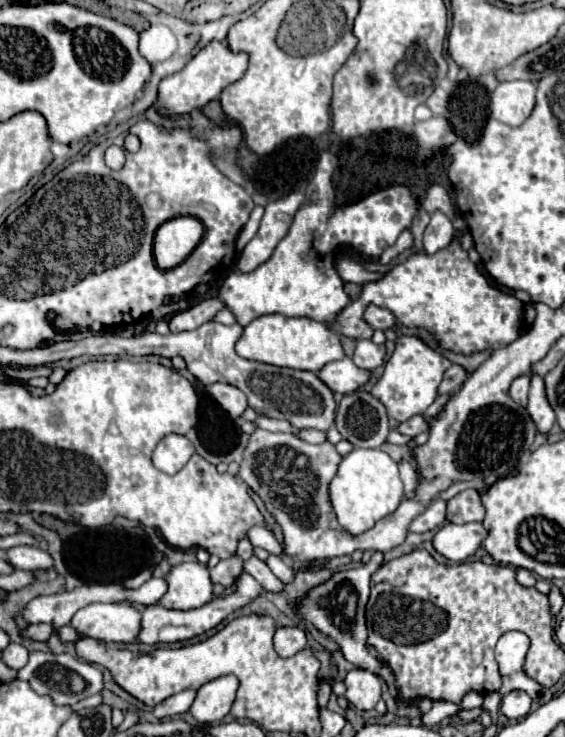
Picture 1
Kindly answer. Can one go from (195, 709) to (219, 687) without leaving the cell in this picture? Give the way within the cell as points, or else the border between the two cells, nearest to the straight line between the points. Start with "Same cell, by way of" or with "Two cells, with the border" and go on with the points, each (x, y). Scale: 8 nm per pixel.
Same cell, by way of (206, 710)

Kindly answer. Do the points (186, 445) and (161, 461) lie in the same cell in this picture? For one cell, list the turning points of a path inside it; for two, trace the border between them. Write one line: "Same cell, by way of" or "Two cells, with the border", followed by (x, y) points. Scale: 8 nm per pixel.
Same cell, by way of (174, 461)

